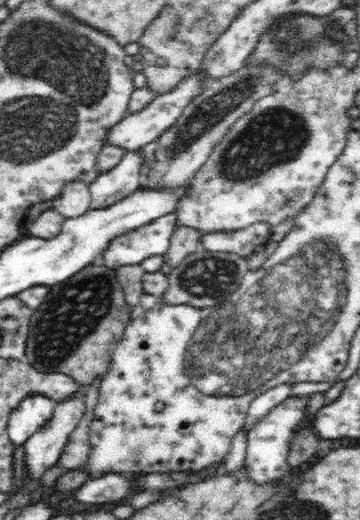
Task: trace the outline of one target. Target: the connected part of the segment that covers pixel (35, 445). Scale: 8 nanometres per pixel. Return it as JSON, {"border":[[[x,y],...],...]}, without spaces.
{"border":[[[78,394],[78,396],[70,398],[70,400],[56,403],[52,418],[38,432],[35,432],[26,439],[22,448],[24,448],[24,468],[26,468],[26,474],[30,476],[30,480],[40,480],[42,474],[44,474],[50,466],[57,464],[69,434],[77,425],[84,409],[85,406],[82,394]]]}

